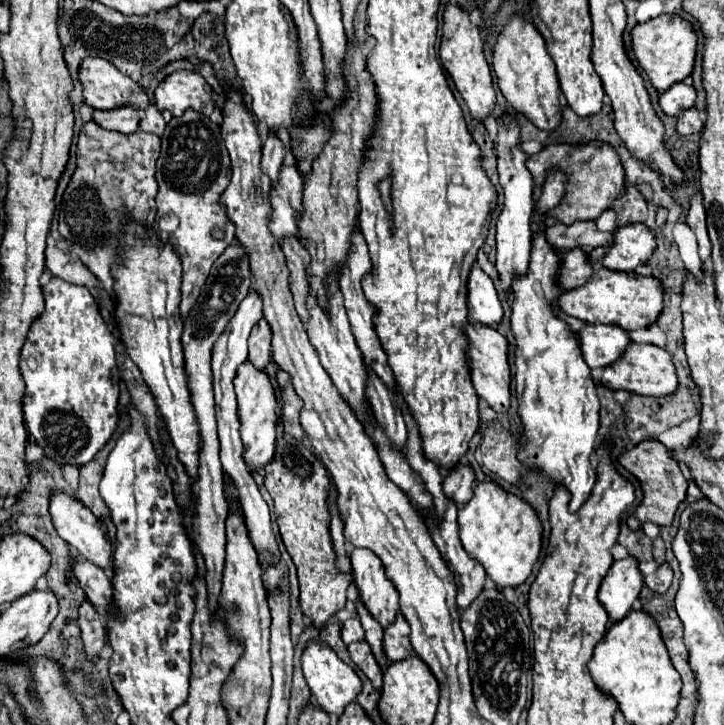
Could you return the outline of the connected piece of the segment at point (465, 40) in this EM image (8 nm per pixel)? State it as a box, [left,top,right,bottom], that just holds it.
[440,3,496,123]

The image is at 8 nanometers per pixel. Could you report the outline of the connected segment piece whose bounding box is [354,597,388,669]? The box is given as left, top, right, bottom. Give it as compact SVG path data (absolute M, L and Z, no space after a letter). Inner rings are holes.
M356 597L354 603L356 603L358 617L360 617L360 621L362 621L362 627L364 627L364 631L366 631L366 641L368 641L368 645L372 647L372 653L374 653L378 665L380 665L382 669L386 669L386 667L388 667L388 659L386 659L386 655L384 655L382 627L380 627L380 623L376 621L376 617L370 615L370 611L368 611L366 605L360 601L360 597Z

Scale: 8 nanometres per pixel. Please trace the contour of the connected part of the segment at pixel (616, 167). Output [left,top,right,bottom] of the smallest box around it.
[528,141,626,223]

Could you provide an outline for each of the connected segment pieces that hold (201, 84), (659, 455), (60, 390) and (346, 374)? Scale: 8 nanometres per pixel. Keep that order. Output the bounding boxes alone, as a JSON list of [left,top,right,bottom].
[[154,71,216,117],[618,439,688,527],[20,277,120,465],[306,293,374,425]]

